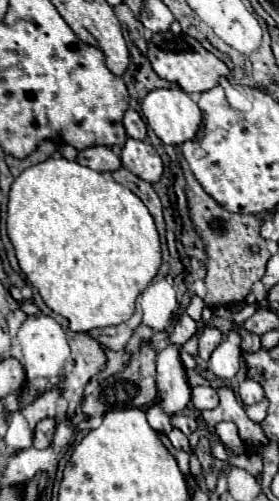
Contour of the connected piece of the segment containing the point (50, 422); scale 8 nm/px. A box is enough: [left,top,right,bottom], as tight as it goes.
[33,417,57,449]

